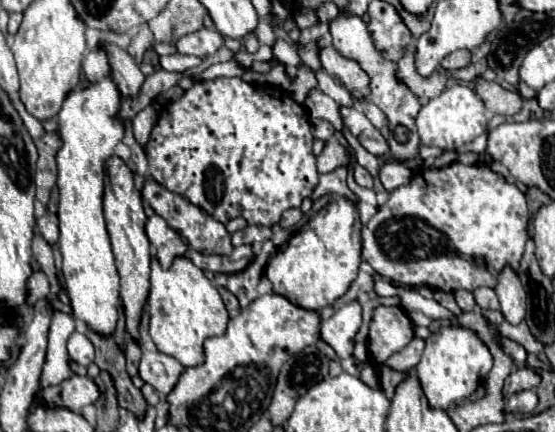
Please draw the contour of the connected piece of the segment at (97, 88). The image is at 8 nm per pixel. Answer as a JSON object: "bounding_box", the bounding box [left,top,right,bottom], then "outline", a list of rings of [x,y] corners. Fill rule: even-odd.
{"bounding_box":[57,47,123,337],"outline":[[[95,47],[85,59],[85,77],[95,83],[83,91],[73,91],[67,95],[63,109],[59,111],[59,133],[63,139],[63,147],[57,153],[57,187],[59,187],[59,247],[63,255],[63,277],[71,303],[73,317],[85,321],[87,327],[101,337],[111,337],[115,333],[115,325],[119,319],[119,275],[115,269],[115,259],[111,253],[109,233],[105,229],[103,219],[103,179],[105,179],[105,161],[115,153],[117,143],[123,139],[123,125],[117,123],[117,111],[121,103],[121,93],[109,75],[109,63],[103,49]]]}

